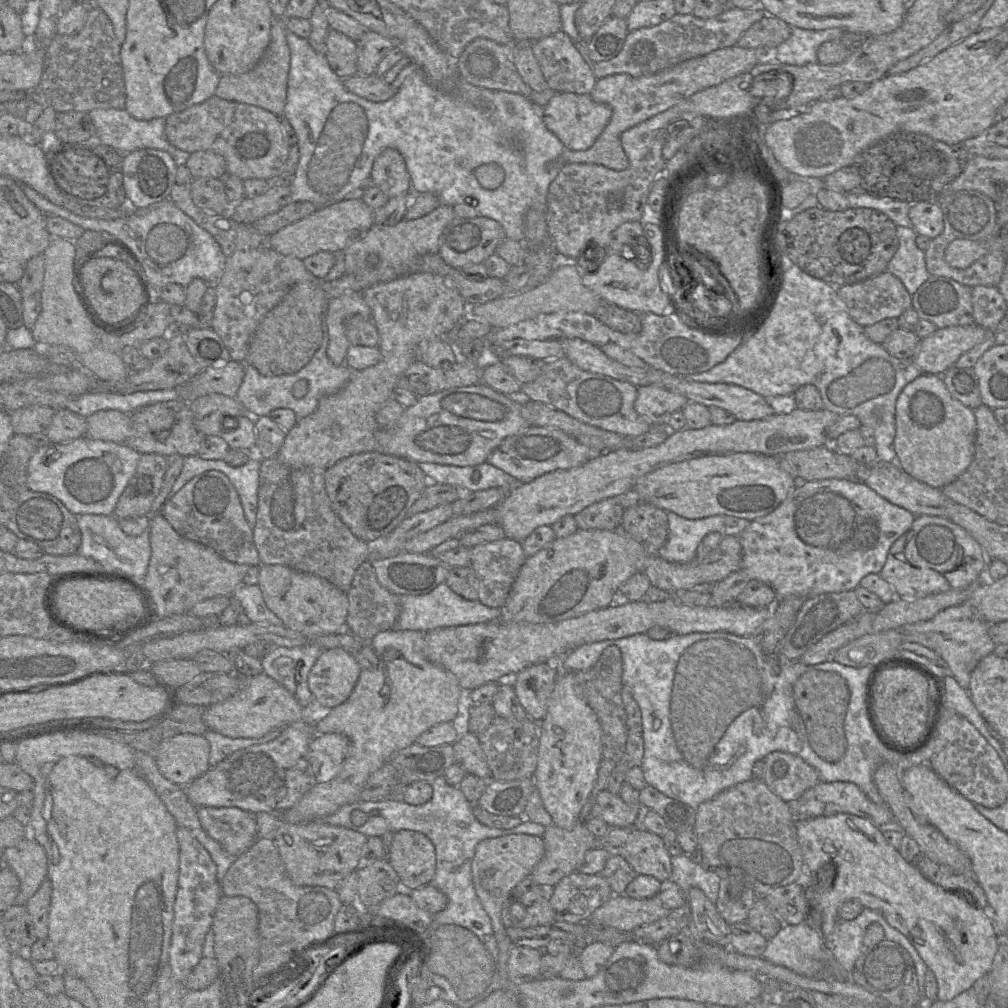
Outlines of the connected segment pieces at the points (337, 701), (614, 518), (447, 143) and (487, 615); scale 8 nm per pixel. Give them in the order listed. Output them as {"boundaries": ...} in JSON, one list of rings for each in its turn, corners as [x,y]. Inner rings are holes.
{"boundaries":[[[[342,648],[323,650],[308,676],[308,686],[322,706],[332,709],[345,702],[362,672],[354,656]]],[[[614,496],[589,505],[574,515],[578,529],[620,529],[624,508],[620,497]]],[[[287,30],[286,40],[290,49],[290,70],[288,75],[287,100],[284,109],[284,117],[289,121],[299,142],[299,161],[294,176],[289,185],[291,191],[291,202],[311,202],[318,207],[325,207],[342,200],[360,197],[361,191],[366,188],[367,182],[371,179],[373,163],[378,155],[386,148],[397,149],[405,159],[407,169],[411,178],[411,195],[431,192],[435,194],[440,204],[454,207],[457,204],[467,202],[473,205],[481,216],[491,218],[499,222],[505,230],[506,238],[524,243],[525,241],[525,214],[530,208],[545,210],[549,186],[556,178],[562,165],[561,154],[565,149],[559,138],[552,133],[544,124],[544,107],[534,103],[528,97],[521,94],[511,93],[502,90],[482,89],[482,103],[473,105],[467,101],[462,101],[450,94],[445,94],[435,89],[426,79],[424,72],[418,68],[403,82],[396,94],[385,102],[371,102],[349,92],[341,78],[339,78],[330,68],[324,55],[317,53],[309,44],[307,39],[302,39]],[[496,163],[503,167],[505,172],[504,182],[496,190],[483,188],[475,176],[475,170],[485,164]]],[[[444,582],[424,595],[400,595],[400,613],[392,629],[414,630],[426,633],[428,631],[479,623],[496,622],[500,617],[500,608],[483,605],[478,600],[467,600],[456,594]]]]}

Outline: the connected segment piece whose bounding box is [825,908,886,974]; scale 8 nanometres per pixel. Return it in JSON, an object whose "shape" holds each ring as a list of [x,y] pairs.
{"shape":[[[863,908],[853,920],[840,920],[833,934],[825,941],[834,958],[846,973],[852,972],[856,960],[864,950],[863,938],[866,928],[878,923],[886,925],[883,916],[874,910]]]}

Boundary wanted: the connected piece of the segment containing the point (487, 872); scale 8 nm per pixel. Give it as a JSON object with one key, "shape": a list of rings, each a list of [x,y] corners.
{"shape":[[[513,834],[489,838],[479,842],[472,860],[472,882],[476,895],[488,914],[499,949],[499,974],[503,989],[513,989],[507,973],[507,962],[513,943],[507,934],[507,928],[501,920],[501,912],[508,906],[514,887],[530,876],[534,867],[545,854],[543,837],[530,834]]]}

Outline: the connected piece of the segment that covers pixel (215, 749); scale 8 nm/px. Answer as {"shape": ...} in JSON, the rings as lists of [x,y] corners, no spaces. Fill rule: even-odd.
{"shape":[[[275,729],[259,738],[231,738],[217,733],[213,730],[204,732],[204,738],[210,744],[210,767],[217,765],[238,750],[253,745],[261,745],[275,740],[283,729]]]}

